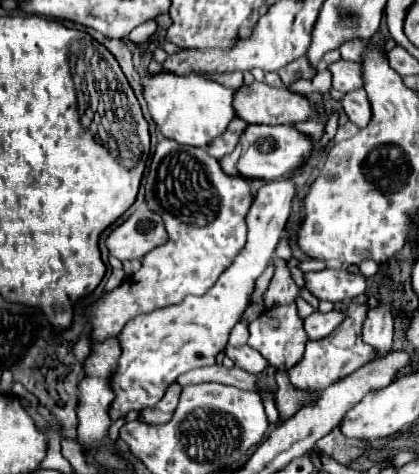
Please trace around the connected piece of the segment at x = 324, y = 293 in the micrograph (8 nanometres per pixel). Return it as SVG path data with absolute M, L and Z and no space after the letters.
M326 266L320 272L304 274L304 288L310 294L314 294L318 300L352 302L352 298L356 298L358 294L364 294L366 280L360 274Z

